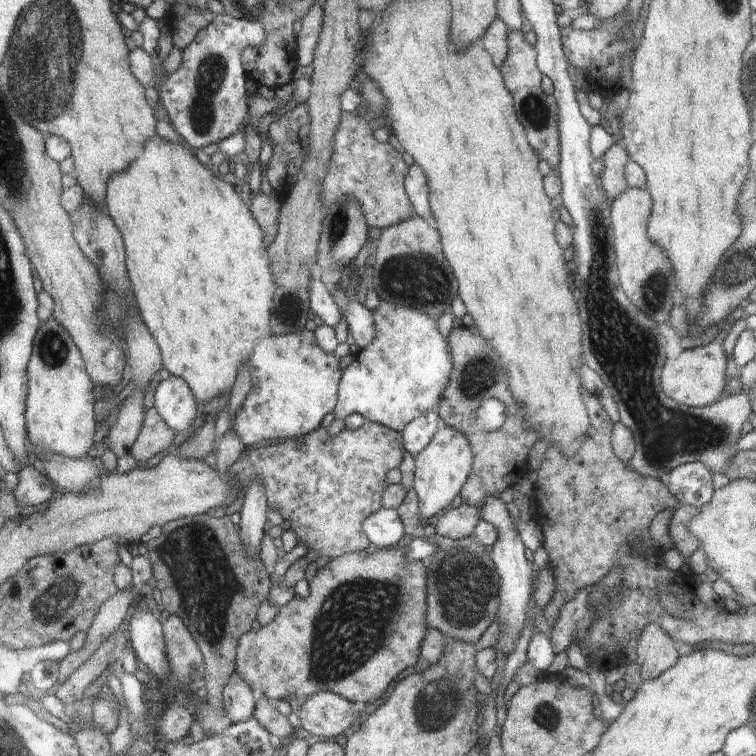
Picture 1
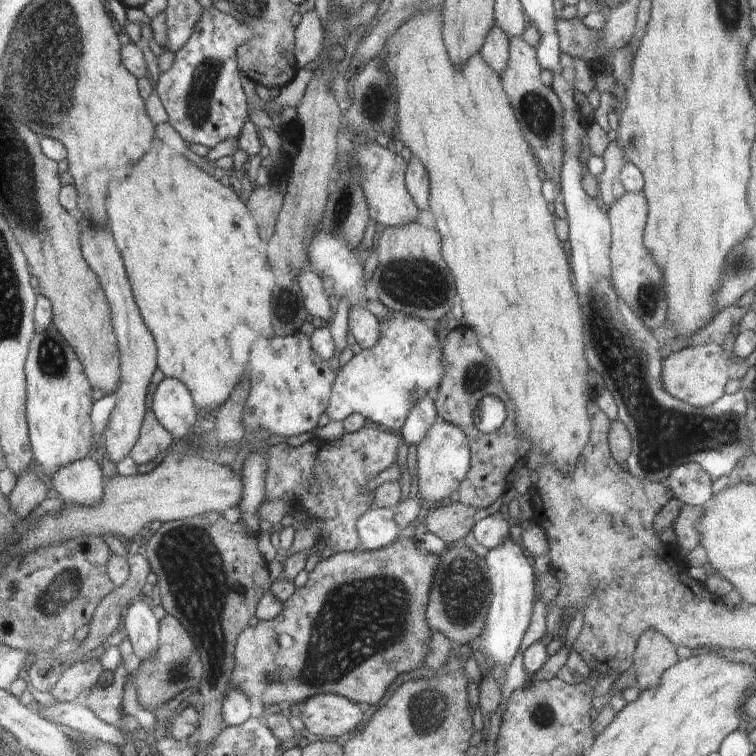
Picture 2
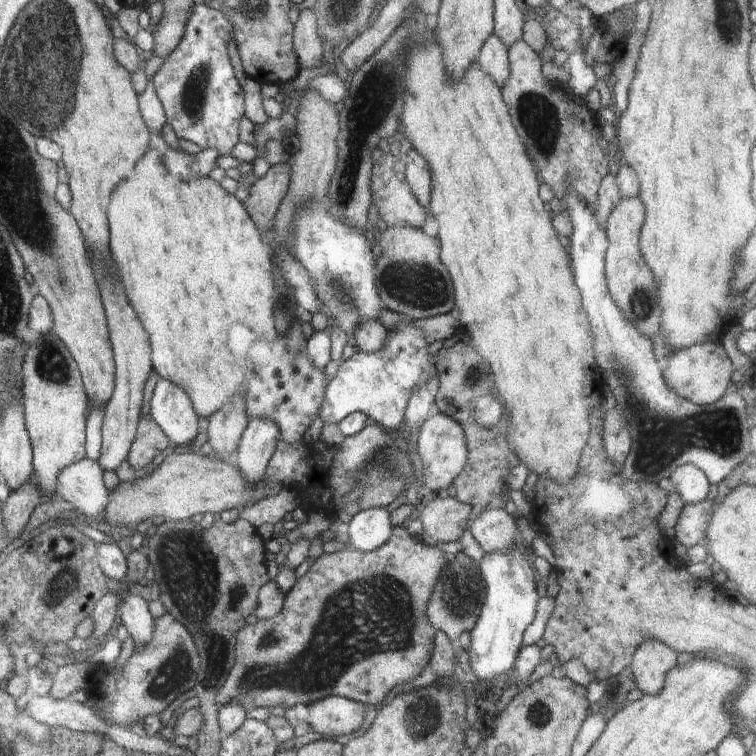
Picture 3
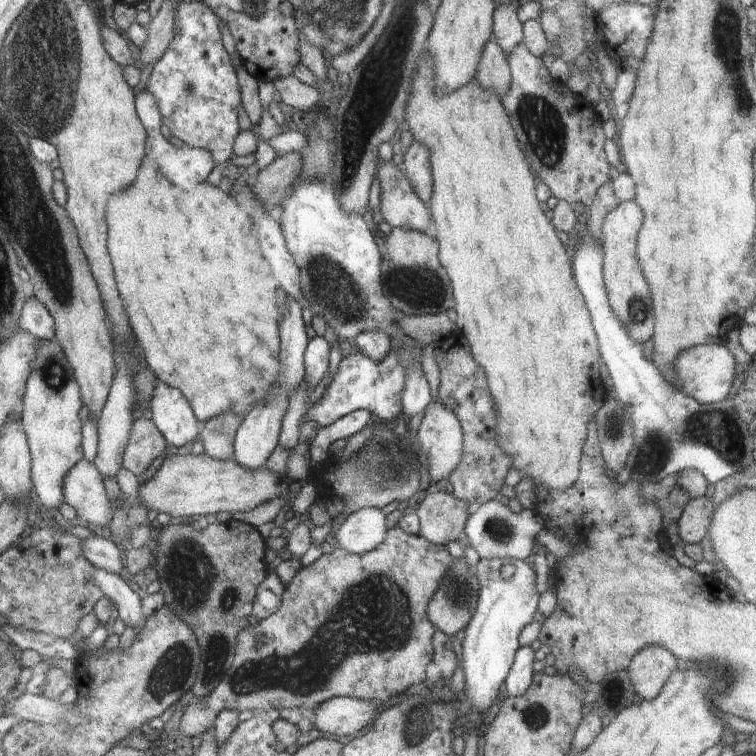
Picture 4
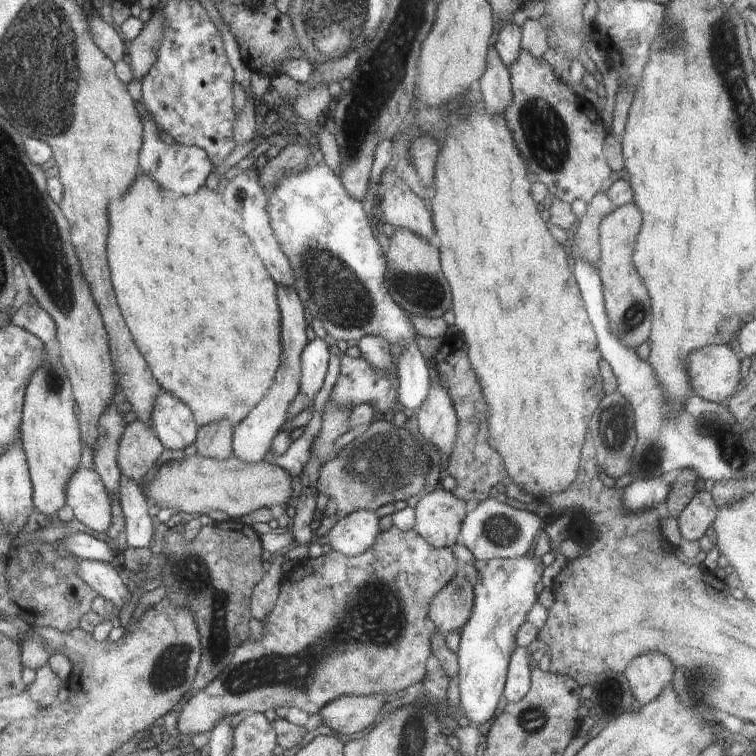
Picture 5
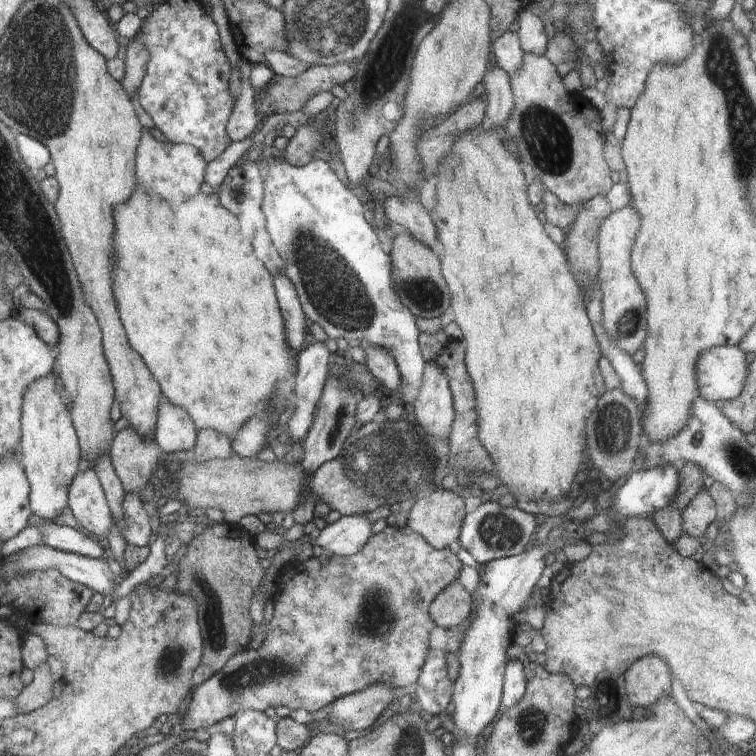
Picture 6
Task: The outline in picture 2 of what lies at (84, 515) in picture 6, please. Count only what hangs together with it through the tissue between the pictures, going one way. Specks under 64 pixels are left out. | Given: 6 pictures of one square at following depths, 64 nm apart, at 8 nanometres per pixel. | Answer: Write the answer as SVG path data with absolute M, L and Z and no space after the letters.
M91 456L58 468L49 479L55 494L70 504L98 506L105 502L106 474Z

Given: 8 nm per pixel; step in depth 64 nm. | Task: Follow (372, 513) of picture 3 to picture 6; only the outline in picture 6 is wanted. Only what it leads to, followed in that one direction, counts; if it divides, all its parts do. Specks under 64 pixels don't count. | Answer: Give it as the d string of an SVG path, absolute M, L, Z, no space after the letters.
M345 515L336 522L313 533L313 544L323 548L326 555L350 556L370 538L372 522L366 515Z

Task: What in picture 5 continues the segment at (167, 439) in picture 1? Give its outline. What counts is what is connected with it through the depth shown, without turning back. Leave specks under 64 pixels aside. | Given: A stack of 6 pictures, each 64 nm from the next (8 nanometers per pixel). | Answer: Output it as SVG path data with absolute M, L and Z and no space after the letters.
M137 419L128 425L120 442L120 466L123 476L141 484L148 472L156 466L160 456L166 452L166 444L154 424Z

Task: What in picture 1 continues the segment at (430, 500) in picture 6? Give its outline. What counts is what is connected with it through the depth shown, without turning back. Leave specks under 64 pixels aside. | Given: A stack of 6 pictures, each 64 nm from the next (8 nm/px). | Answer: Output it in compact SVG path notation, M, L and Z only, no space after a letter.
M463 504L458 508L450 507L439 514L438 520L431 521L438 536L460 539L471 537L478 522L482 520L481 507Z

